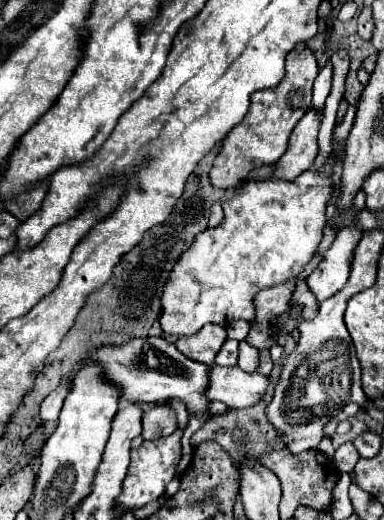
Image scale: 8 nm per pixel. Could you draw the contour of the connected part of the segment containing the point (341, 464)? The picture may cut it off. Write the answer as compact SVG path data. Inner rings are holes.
M346 441L342 443L338 449L336 449L336 455L334 455L334 465L340 469L340 471L346 471L350 473L356 465L356 461L360 459L356 447L352 445L352 441Z

